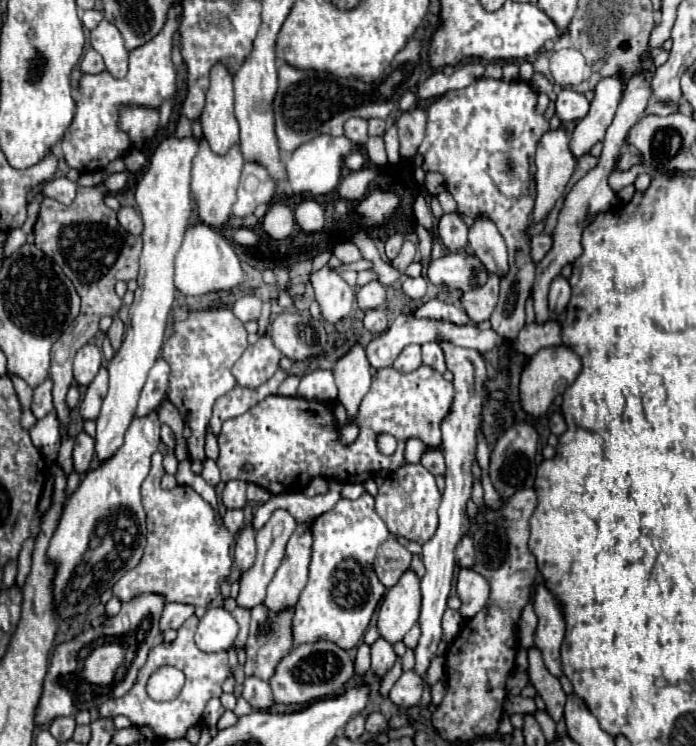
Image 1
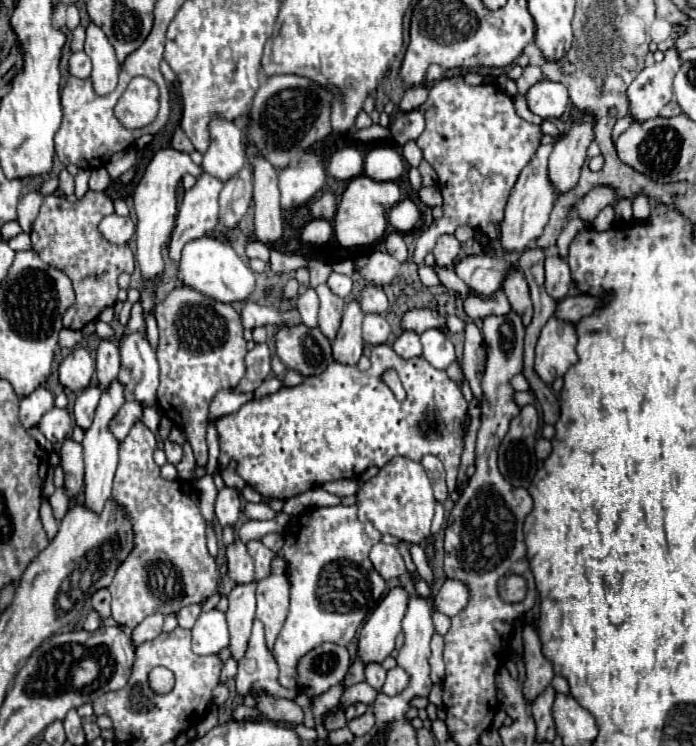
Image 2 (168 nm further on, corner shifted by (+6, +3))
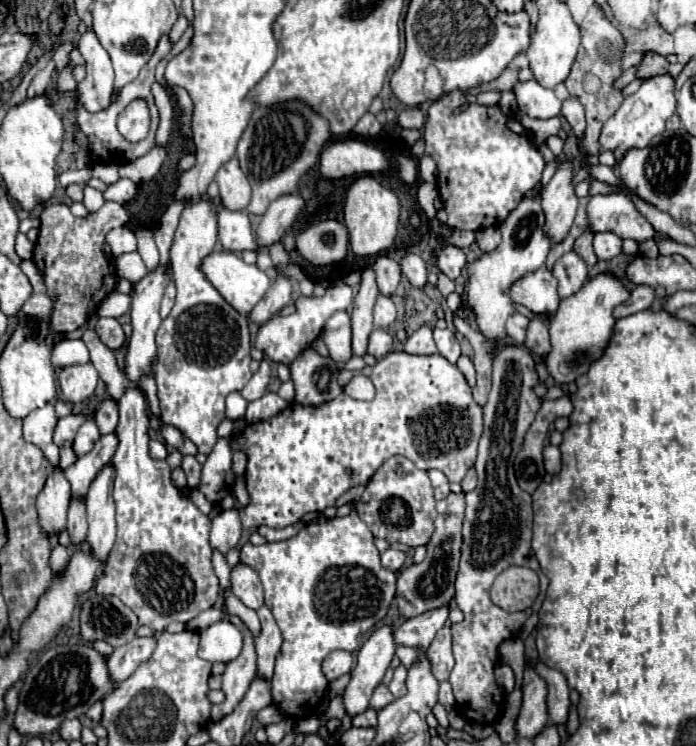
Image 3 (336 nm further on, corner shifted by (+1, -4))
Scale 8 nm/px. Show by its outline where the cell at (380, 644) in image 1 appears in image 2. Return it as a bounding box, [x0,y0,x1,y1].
[366,664,386,690]

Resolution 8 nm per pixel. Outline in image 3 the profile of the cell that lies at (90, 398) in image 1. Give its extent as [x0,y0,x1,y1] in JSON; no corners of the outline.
[73,419,101,457]

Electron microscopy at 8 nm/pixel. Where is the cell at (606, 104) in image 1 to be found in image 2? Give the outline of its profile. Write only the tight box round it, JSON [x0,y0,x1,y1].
[548,116,592,194]

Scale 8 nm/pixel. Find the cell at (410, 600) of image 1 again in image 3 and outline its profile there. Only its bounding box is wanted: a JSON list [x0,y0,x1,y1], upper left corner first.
[343,623,395,717]

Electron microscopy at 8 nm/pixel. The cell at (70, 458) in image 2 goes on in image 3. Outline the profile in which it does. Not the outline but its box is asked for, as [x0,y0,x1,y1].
[67,497,87,543]

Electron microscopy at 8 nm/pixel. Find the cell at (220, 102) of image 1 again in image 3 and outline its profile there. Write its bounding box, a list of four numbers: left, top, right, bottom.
[215,157,251,209]

